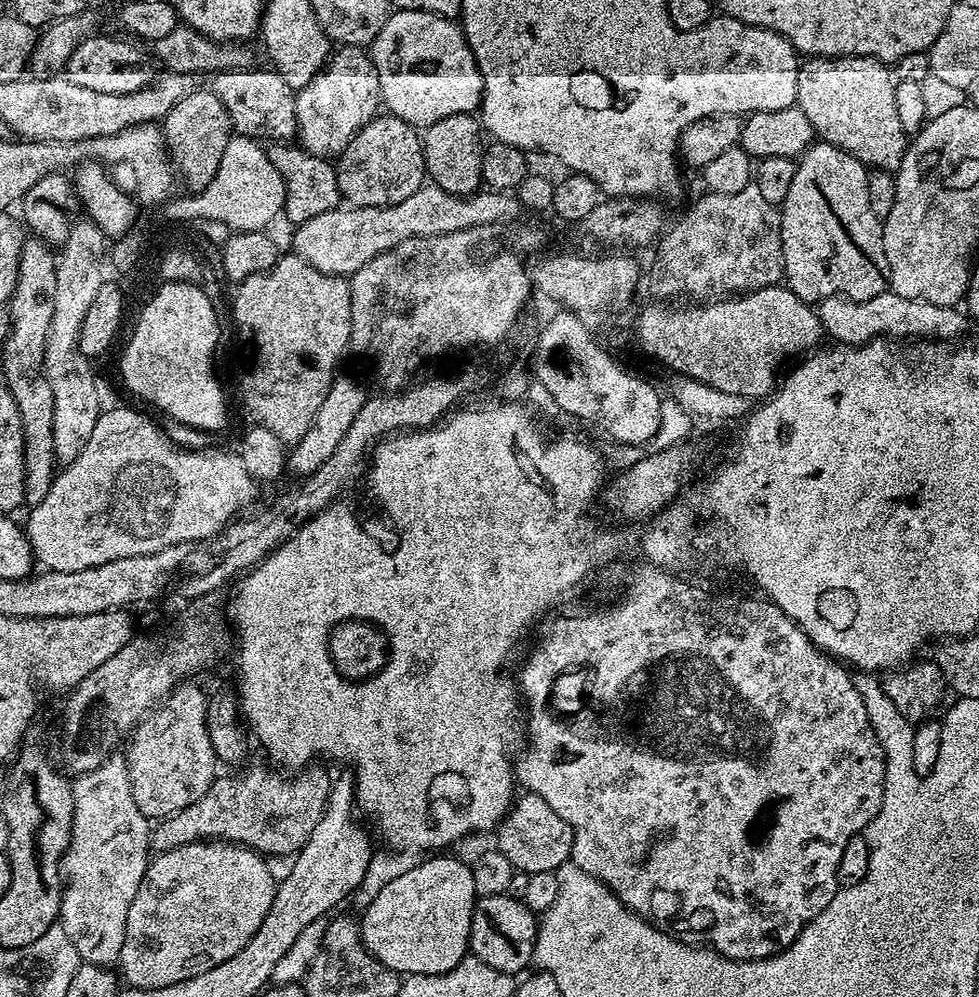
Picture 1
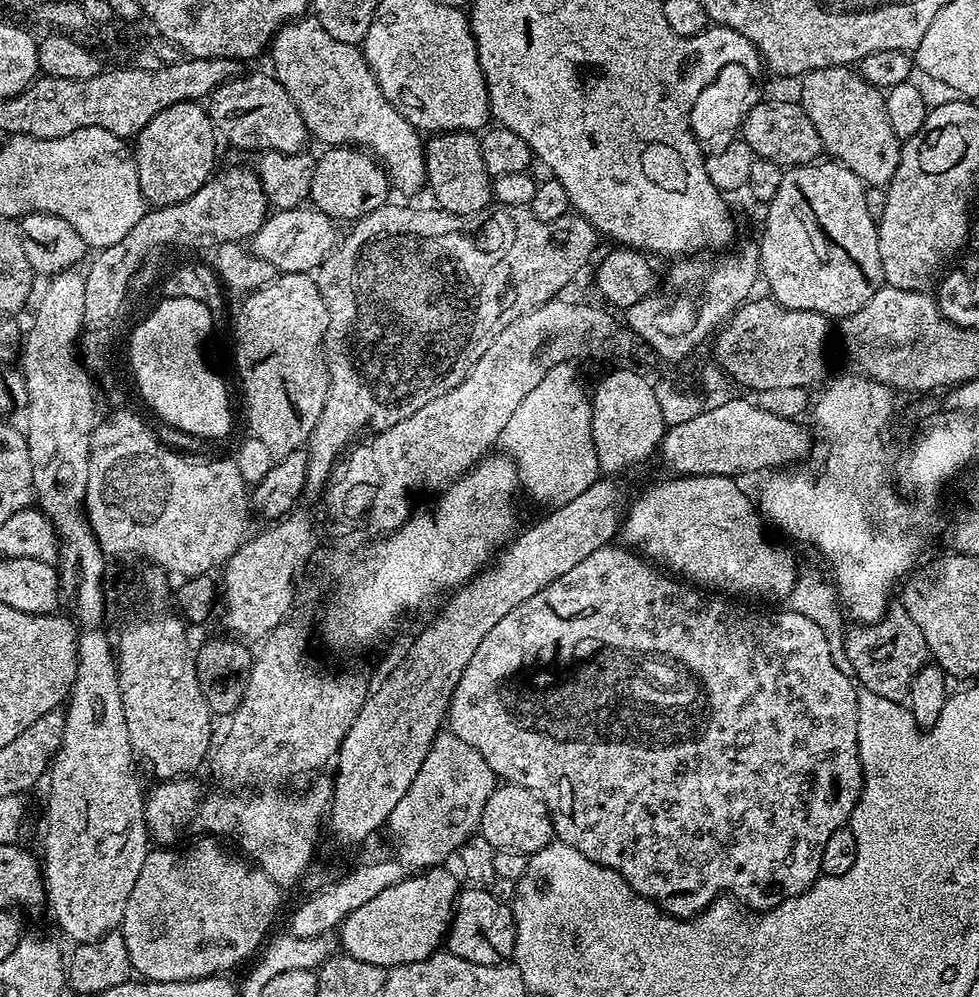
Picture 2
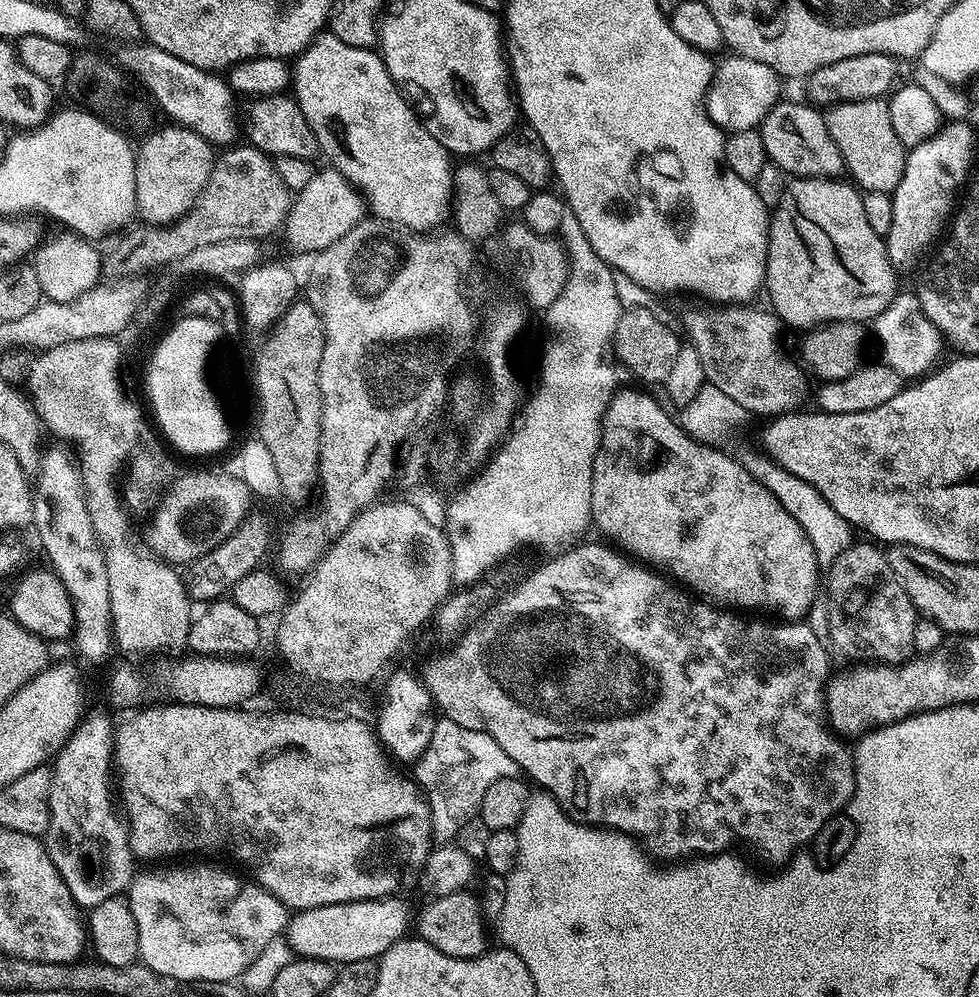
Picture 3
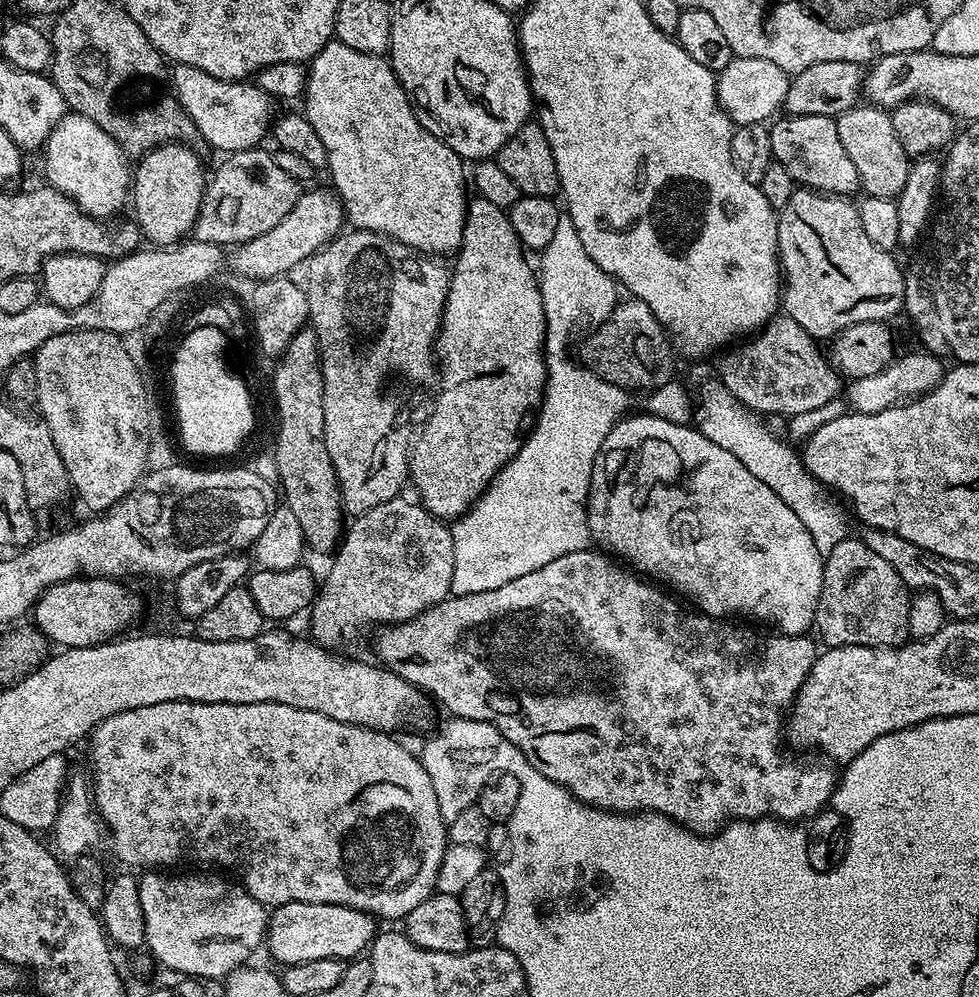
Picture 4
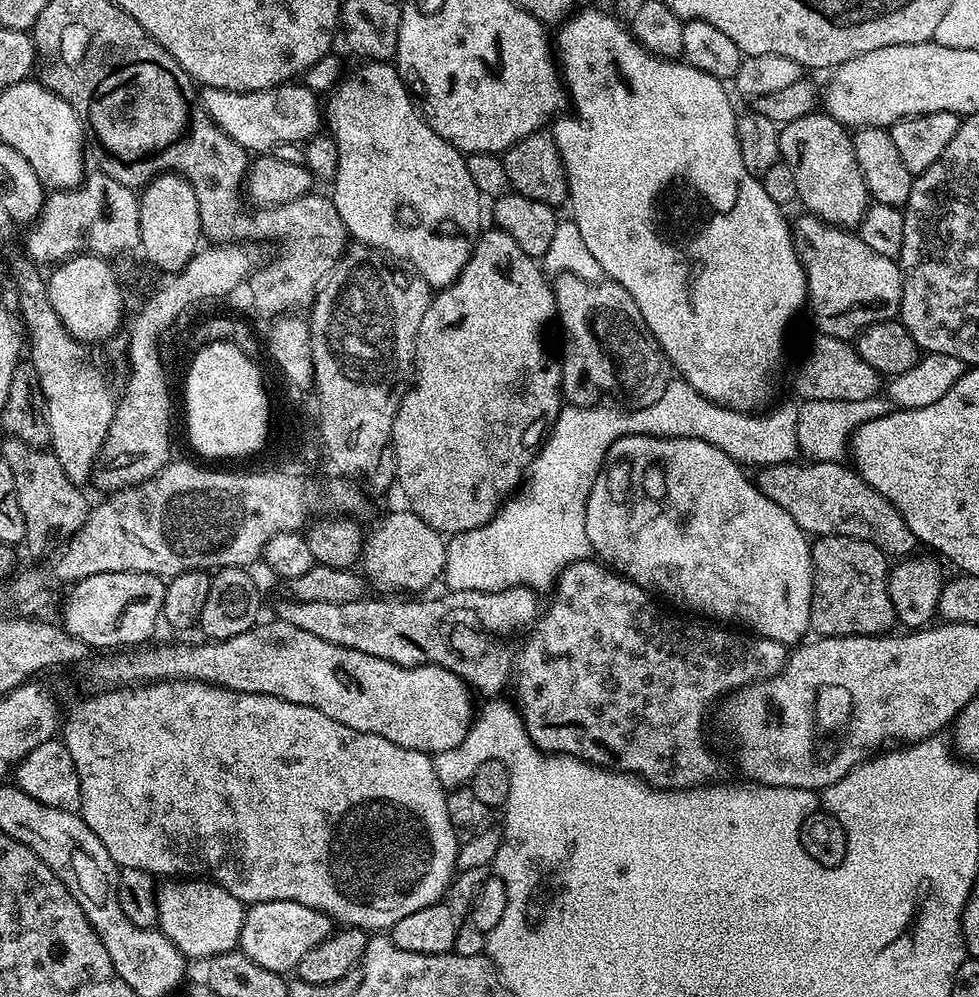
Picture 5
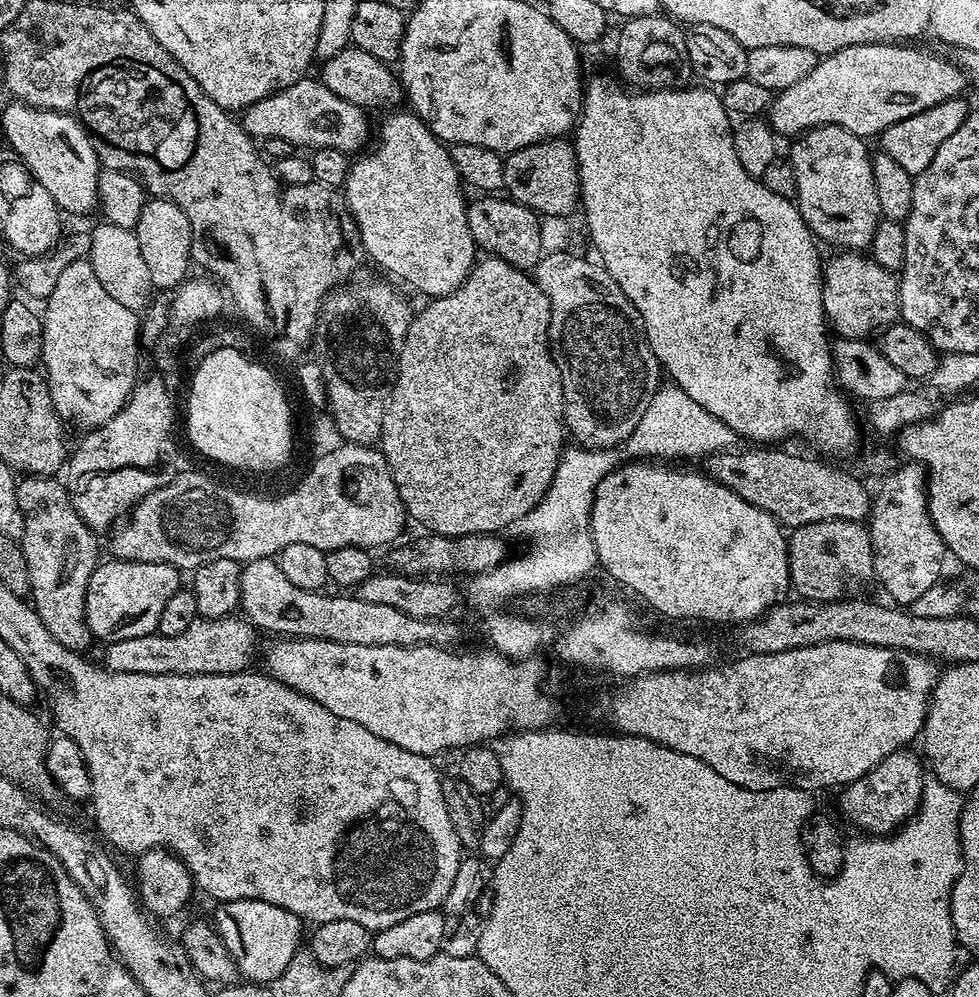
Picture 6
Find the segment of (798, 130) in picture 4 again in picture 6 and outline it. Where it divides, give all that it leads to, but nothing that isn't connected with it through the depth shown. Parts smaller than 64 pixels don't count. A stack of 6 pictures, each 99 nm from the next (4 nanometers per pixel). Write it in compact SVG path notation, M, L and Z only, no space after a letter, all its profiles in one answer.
M822 126L801 132L791 141L790 159L794 166L794 174L798 182L798 190L794 203L799 208L806 226L817 241L833 244L836 250L864 250L874 238L874 230L880 225L881 215L878 206L878 190L874 186L874 170L872 169L873 153L868 152L865 137L850 134L842 126Z

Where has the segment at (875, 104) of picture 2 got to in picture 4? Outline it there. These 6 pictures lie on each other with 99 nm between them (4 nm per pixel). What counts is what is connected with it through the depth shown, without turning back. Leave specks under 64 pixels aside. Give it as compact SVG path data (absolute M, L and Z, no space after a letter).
M875 106L860 107L850 107L841 116L835 117L838 138L842 138L842 146L846 150L846 154L849 155L850 162L854 162L854 167L858 170L861 189L869 196L896 200L900 195L900 191L906 186L910 158L906 154L906 150L902 150L902 142L898 142L898 134L894 130L894 122L891 115Z

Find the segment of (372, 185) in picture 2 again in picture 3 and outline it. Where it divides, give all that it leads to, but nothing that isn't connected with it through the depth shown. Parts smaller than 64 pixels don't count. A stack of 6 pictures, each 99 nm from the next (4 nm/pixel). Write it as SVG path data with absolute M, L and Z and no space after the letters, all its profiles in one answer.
M325 166L324 169L313 171L308 177L306 186L302 191L295 193L291 208L288 209L288 219L286 221L286 230L288 228L290 236L298 247L308 253L318 253L326 246L338 242L342 234L350 234L350 230L366 216L366 200L360 189L356 188L348 179L335 168Z

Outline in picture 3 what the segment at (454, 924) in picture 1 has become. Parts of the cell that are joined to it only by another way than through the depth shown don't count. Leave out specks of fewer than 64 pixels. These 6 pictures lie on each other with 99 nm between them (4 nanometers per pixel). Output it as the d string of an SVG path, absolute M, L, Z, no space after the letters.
M395 895L382 900L355 900L297 911L288 921L286 939L301 957L349 964L351 960L376 960L388 948L405 939L408 908Z

